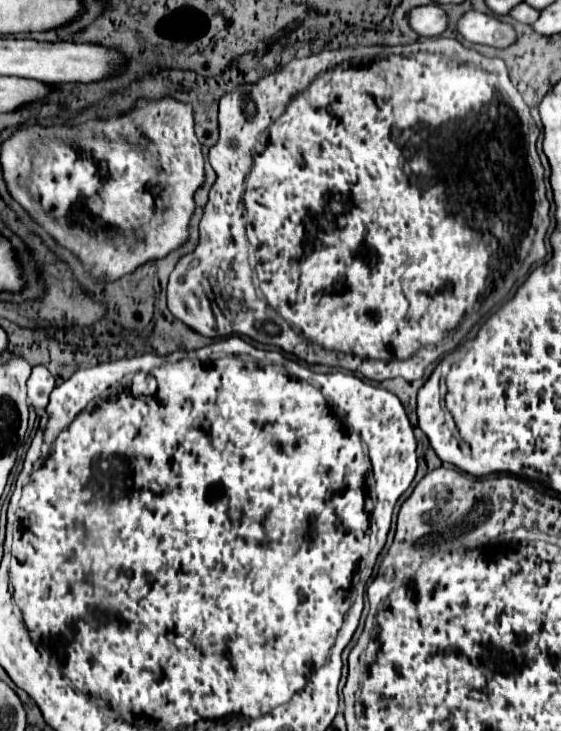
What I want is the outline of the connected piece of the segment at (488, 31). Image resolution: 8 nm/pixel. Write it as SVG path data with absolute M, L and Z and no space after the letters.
M470 10L458 22L458 32L474 44L486 44L494 48L508 48L516 42L516 30L508 22L500 22L494 16Z

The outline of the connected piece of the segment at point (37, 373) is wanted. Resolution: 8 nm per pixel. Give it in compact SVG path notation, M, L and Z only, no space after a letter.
M34 366L32 376L28 380L28 400L34 408L46 408L48 396L54 390L54 376L44 366Z

